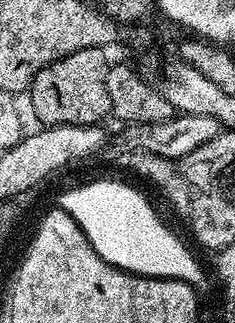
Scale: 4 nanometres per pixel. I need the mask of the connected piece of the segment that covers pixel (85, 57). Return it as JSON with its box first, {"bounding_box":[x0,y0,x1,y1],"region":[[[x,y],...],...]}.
{"bounding_box":[30,49,111,126],"region":[[[87,49],[74,51],[74,55],[66,55],[38,71],[32,80],[30,94],[32,93],[32,113],[40,120],[41,126],[49,125],[100,125],[103,117],[111,114],[110,91],[106,91],[106,75],[110,64],[109,54],[102,49]]]}

